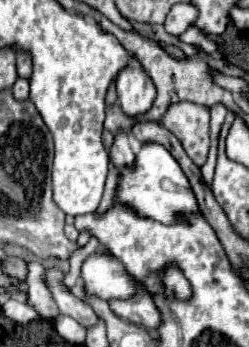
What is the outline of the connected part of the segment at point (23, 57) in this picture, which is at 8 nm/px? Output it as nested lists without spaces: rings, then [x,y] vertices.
[[[24,49],[18,51],[18,75],[26,77],[26,79],[32,75],[32,57]]]

